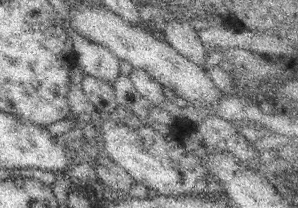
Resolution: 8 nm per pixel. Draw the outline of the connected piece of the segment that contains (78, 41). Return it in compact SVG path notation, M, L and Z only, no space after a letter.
M62 20L61 25L71 38L73 58L83 69L83 72L113 86L115 79L119 76L120 59L115 57L106 47L77 34L69 26L68 20Z

